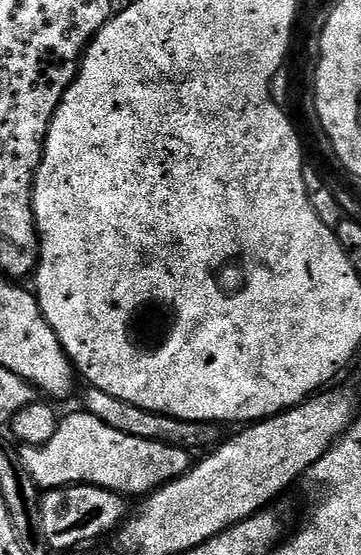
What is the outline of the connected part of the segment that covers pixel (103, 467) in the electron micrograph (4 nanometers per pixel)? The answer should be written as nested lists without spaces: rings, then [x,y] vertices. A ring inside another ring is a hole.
[[[86,412],[72,414],[69,418],[59,419],[54,436],[46,440],[41,446],[24,446],[20,450],[20,459],[30,472],[30,476],[36,481],[41,491],[57,490],[59,486],[101,486],[107,490],[113,490],[125,496],[140,494],[147,496],[167,482],[181,478],[193,465],[194,458],[183,446],[171,446],[168,442],[155,442],[154,440],[142,440],[138,436],[126,436],[126,432],[117,432],[114,428],[106,428],[102,420],[90,416]]]

